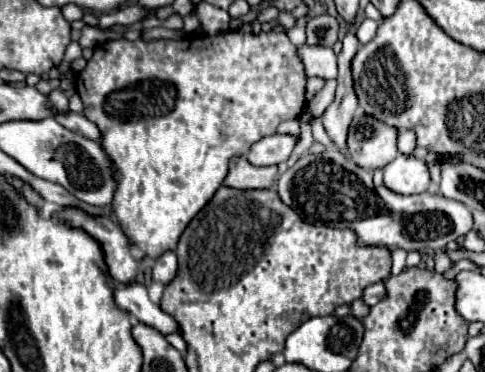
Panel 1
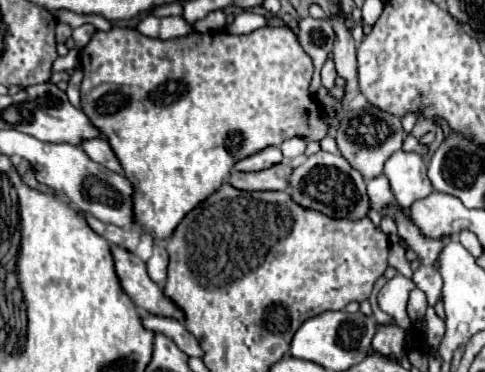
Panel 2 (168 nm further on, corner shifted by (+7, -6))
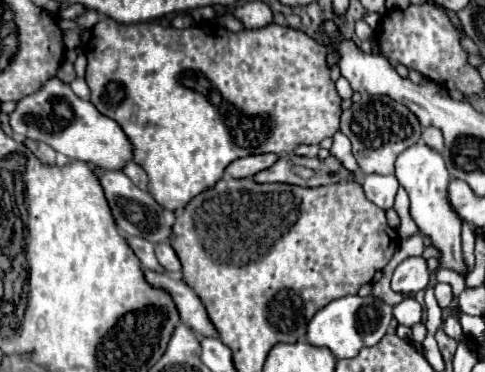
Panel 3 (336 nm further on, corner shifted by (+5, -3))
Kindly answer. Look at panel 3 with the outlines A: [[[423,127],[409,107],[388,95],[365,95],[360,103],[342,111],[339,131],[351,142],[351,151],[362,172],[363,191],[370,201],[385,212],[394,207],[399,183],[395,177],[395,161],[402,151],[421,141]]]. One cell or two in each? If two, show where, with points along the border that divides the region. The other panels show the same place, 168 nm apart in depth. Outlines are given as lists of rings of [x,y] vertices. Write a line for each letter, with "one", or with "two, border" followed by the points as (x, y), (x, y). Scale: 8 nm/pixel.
A: two, border (394, 174), (369, 173), (362, 176)

